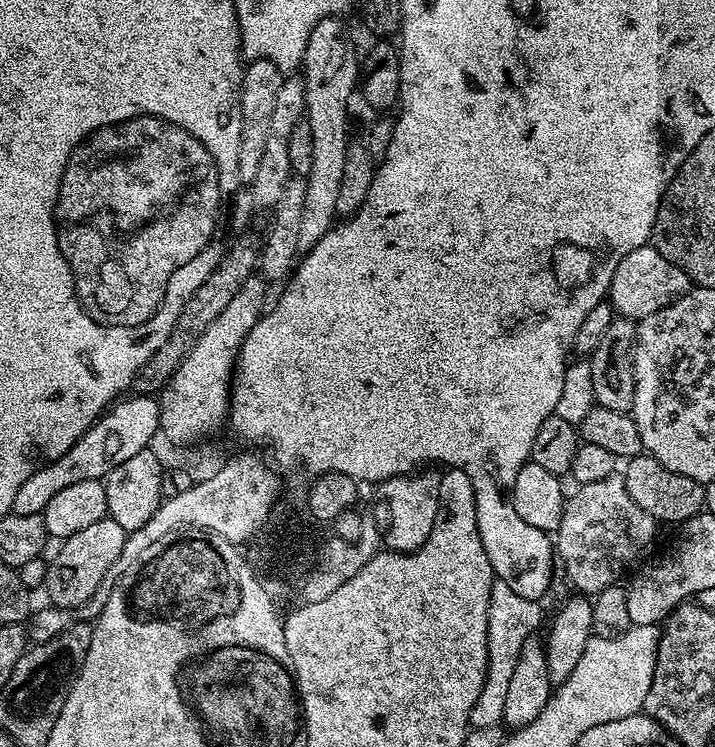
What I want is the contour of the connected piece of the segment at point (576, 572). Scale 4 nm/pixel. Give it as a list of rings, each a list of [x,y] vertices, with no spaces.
[[[617,474],[602,478],[602,482],[581,484],[575,489],[577,492],[567,497],[564,513],[560,519],[560,528],[554,534],[554,552],[564,563],[568,571],[568,580],[573,584],[573,589],[584,594],[597,594],[615,585],[619,576],[647,550],[656,536],[658,521],[647,513],[630,496],[626,488],[623,475]]]

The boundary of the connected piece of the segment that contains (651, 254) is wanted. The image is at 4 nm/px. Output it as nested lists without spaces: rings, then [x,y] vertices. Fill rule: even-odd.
[[[645,246],[630,250],[630,254],[626,254],[622,262],[618,262],[614,278],[608,287],[607,299],[621,317],[638,322],[664,308],[677,296],[683,296],[689,287],[690,281],[685,272],[678,270],[674,262],[666,262],[666,258],[662,258],[656,248]]]

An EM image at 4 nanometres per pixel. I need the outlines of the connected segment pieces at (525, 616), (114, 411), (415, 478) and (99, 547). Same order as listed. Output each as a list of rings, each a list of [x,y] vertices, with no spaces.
[[[493,579],[488,607],[487,676],[483,682],[482,692],[470,710],[468,722],[473,729],[491,729],[496,726],[496,722],[498,724],[503,719],[507,691],[510,690],[511,677],[518,664],[522,646],[535,631],[534,626],[540,622],[538,607],[540,606],[537,601],[522,598],[521,595],[515,594],[506,582]]]
[[[136,394],[133,397],[133,400],[124,398],[113,403],[92,427],[80,435],[78,442],[66,450],[66,454],[57,460],[41,463],[34,474],[22,482],[18,494],[14,494],[12,511],[18,514],[43,513],[46,502],[50,502],[58,490],[74,482],[103,480],[110,470],[114,470],[114,466],[126,462],[126,458],[134,458],[134,454],[149,447],[153,443],[151,440],[160,432],[160,402],[148,394]]]
[[[424,470],[391,476],[379,485],[380,500],[384,503],[384,516],[376,516],[374,521],[385,549],[394,552],[411,552],[418,549],[426,542],[434,526],[438,506],[441,504],[438,498],[441,473],[420,471]]]
[[[106,518],[102,522],[93,522],[92,525],[78,530],[78,534],[70,534],[59,545],[53,556],[48,560],[48,577],[44,579],[43,591],[53,605],[65,610],[78,610],[85,602],[92,599],[94,590],[108,580],[110,566],[114,566],[114,558],[122,554],[126,533],[118,522]]]

